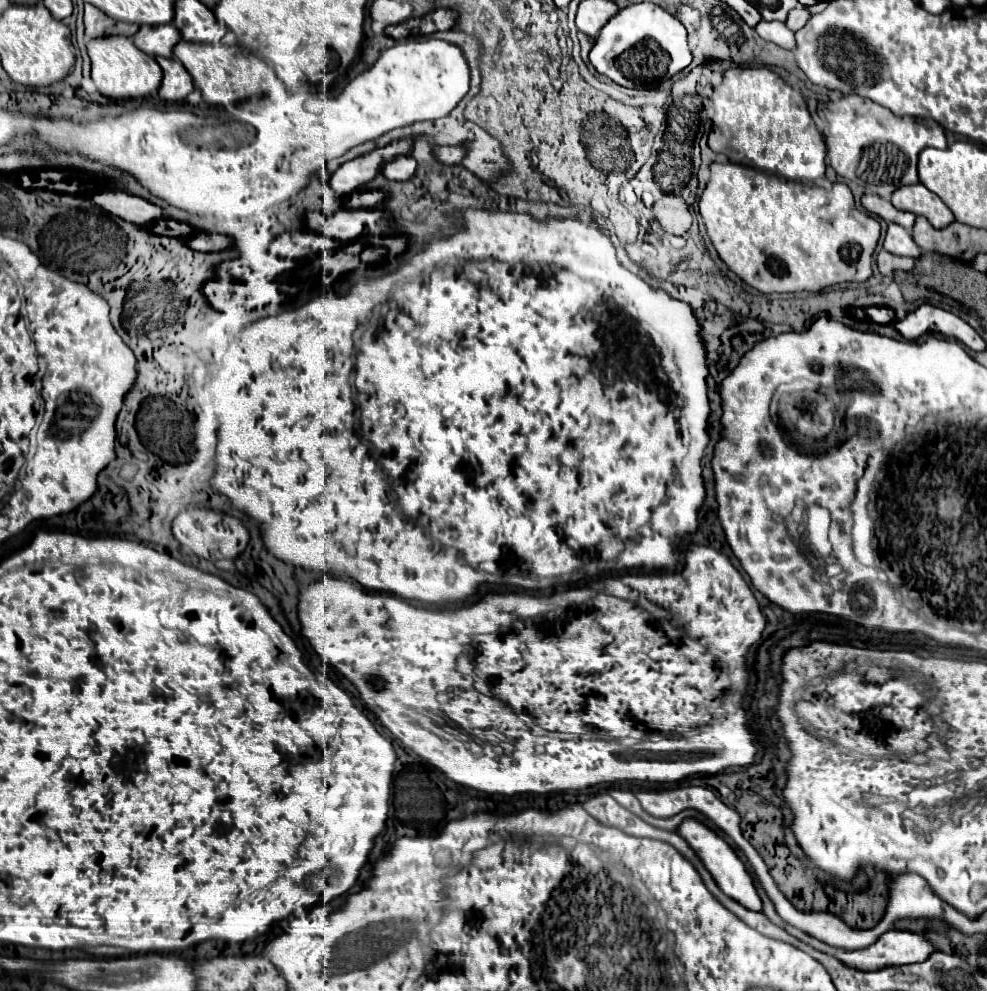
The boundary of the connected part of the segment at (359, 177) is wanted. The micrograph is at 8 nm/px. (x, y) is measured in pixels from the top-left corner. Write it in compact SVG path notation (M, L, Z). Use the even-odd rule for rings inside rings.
M399 140L391 146L385 146L385 148L379 148L379 150L373 150L371 154L363 154L351 162L345 162L343 166L339 166L333 176L331 176L331 188L337 192L337 194L349 194L349 192L355 192L359 190L363 184L371 182L383 162L395 158L395 156L401 156L401 154L409 154L411 150L411 140Z

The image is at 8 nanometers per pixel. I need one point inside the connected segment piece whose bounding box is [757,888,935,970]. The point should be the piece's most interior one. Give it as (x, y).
(894, 946)

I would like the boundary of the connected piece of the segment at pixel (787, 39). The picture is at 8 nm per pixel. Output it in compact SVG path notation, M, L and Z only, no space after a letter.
M761 20L761 24L757 24L755 30L763 40L773 42L779 48L785 48L785 50L795 50L795 34L783 22Z

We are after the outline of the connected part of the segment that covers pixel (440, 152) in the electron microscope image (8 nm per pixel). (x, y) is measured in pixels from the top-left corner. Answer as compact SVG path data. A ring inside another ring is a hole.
M435 146L435 160L441 160L441 164L453 166L459 164L461 158L465 156L465 150L459 146Z

